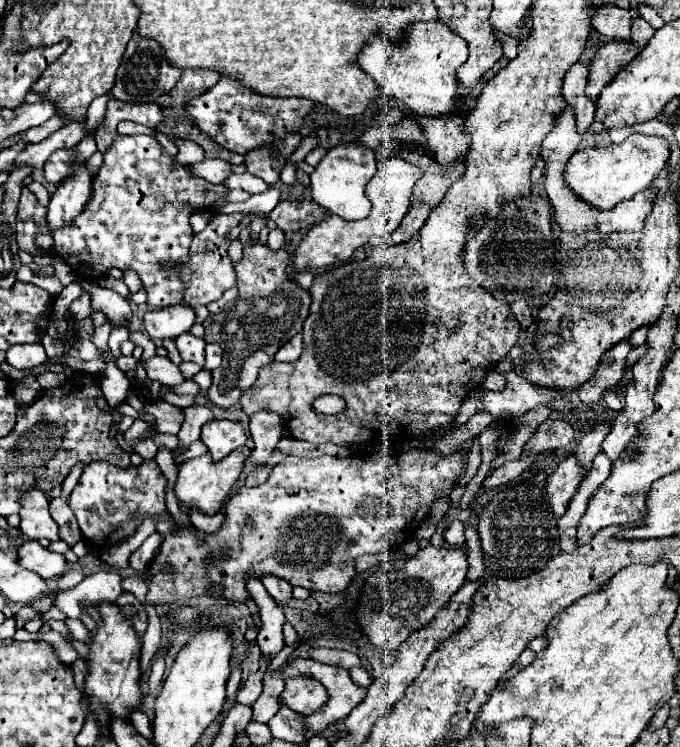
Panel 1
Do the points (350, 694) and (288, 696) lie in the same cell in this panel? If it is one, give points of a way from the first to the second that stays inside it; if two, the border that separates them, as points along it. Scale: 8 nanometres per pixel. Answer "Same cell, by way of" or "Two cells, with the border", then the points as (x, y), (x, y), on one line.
Two cells, with the border (285, 678), (308, 676), (308, 678), (316, 679), (328, 689), (329, 700), (327, 704), (323, 705), (322, 709), (315, 711), (312, 715), (304, 716)

